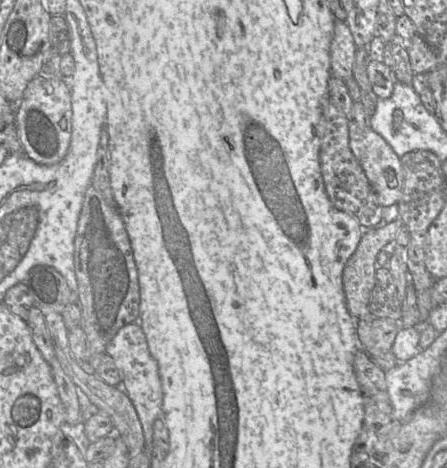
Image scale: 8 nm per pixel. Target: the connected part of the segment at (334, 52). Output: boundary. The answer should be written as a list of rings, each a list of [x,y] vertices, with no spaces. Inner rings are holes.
[[[335,20],[330,45],[331,75],[343,81],[353,77],[357,46],[346,21]]]

